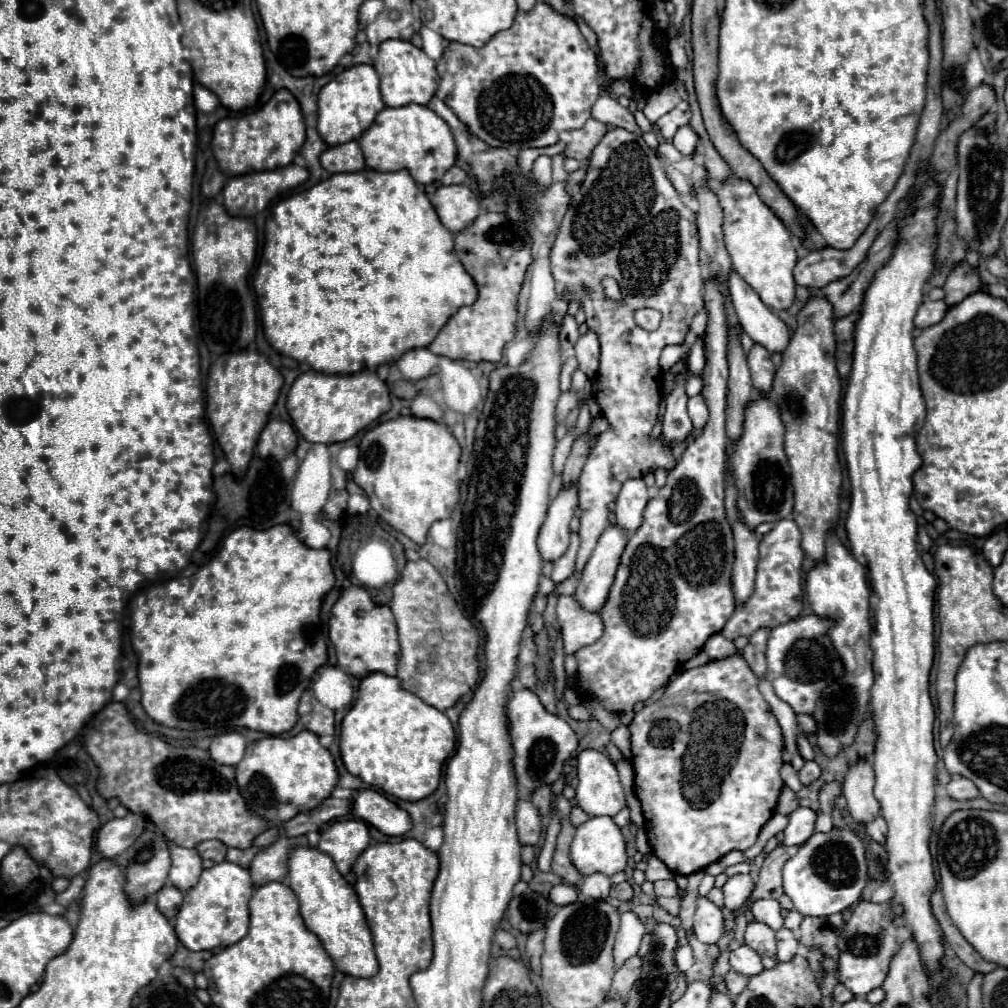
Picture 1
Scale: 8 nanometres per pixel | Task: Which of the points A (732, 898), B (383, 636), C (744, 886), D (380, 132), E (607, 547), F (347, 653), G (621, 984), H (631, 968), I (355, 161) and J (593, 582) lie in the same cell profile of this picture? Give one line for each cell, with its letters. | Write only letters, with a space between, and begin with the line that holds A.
A C
B F
D
E J
G H
I

